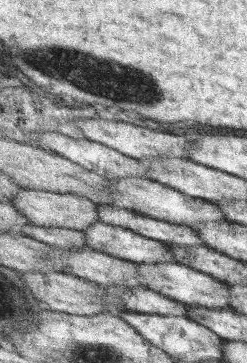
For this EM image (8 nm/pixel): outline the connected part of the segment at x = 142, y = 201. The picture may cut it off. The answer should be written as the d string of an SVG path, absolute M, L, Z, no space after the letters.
M111 178L111 188L115 191L114 203L116 203L116 205L126 207L139 214L144 214L157 220L185 224L186 226L191 227L194 227L194 225L202 225L203 223L208 223L212 220L228 220L226 216L221 215L222 211L218 209L218 205L209 200L186 195L177 189L171 188L170 186L150 178Z

